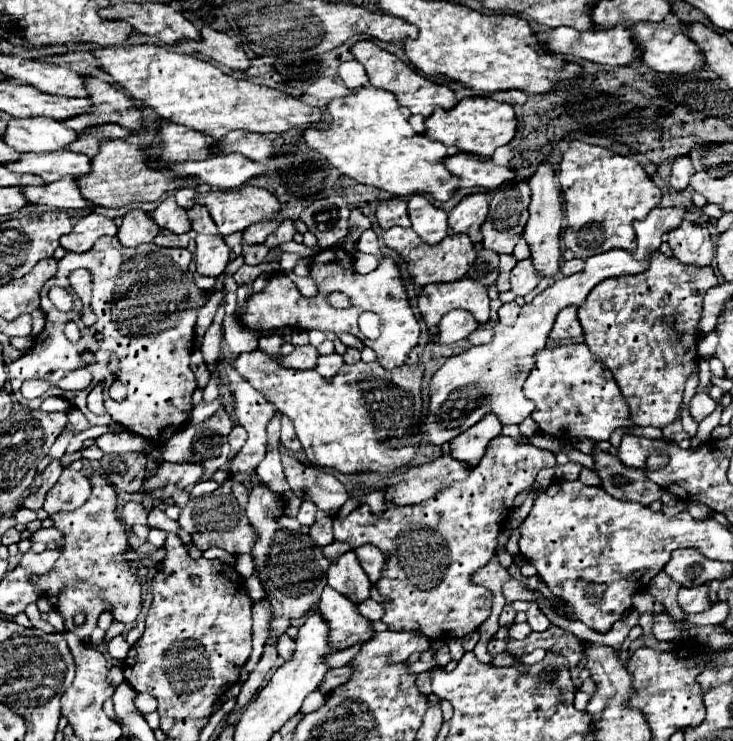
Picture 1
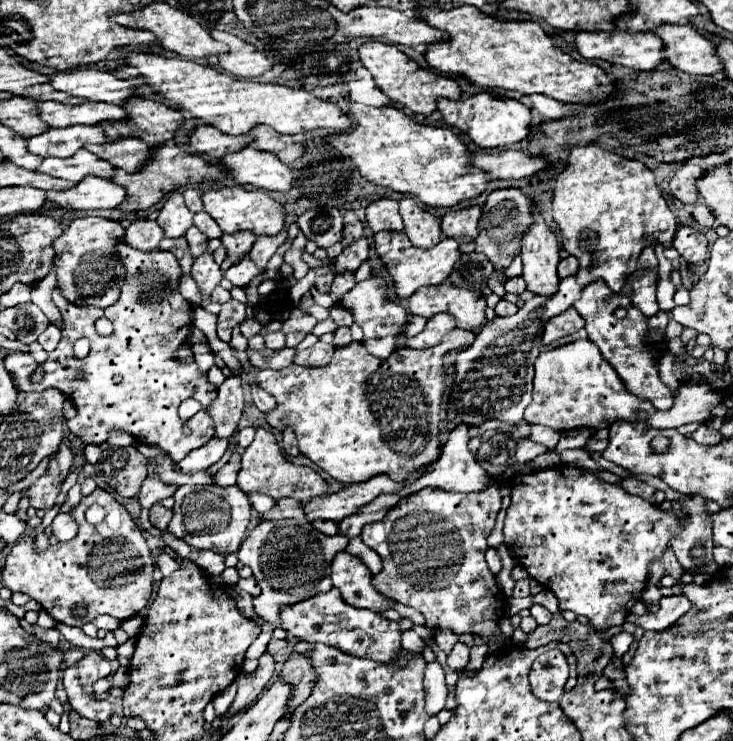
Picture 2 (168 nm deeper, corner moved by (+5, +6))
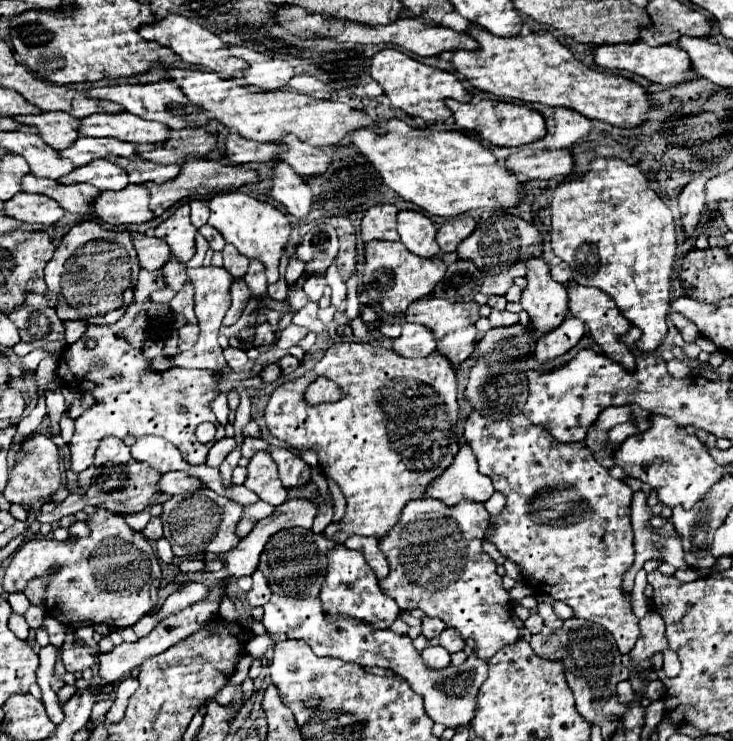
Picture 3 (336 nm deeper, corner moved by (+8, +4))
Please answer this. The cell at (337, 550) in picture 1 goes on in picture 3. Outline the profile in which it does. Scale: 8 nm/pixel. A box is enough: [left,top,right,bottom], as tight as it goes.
[428,444,494,506]

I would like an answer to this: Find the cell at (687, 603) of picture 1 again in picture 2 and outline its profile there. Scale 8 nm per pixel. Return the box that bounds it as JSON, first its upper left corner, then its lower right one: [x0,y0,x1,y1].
[626,596,691,632]

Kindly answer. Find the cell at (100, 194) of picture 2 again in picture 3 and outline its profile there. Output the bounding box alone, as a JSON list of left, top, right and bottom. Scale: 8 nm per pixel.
[94,184,156,226]

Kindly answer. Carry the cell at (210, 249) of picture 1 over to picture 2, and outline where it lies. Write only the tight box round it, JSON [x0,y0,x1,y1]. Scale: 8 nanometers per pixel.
[191,250,223,314]

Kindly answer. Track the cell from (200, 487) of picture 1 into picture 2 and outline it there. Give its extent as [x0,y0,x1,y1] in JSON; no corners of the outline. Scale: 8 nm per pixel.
[213,452,239,486]

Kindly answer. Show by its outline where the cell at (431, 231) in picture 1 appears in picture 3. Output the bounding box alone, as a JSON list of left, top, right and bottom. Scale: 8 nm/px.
[398,210,440,258]

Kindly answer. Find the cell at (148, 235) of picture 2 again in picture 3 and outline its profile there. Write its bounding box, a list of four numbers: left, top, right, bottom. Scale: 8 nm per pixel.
[134,236,172,272]

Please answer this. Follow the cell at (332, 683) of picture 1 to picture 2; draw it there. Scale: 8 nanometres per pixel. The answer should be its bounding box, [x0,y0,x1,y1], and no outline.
[281,652,315,712]

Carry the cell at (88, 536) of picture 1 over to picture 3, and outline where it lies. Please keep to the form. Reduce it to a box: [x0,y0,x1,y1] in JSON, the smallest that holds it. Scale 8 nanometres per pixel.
[4,508,162,628]

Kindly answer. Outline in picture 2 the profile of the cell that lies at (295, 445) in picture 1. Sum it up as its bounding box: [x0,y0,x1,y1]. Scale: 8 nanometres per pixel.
[281,428,299,456]

